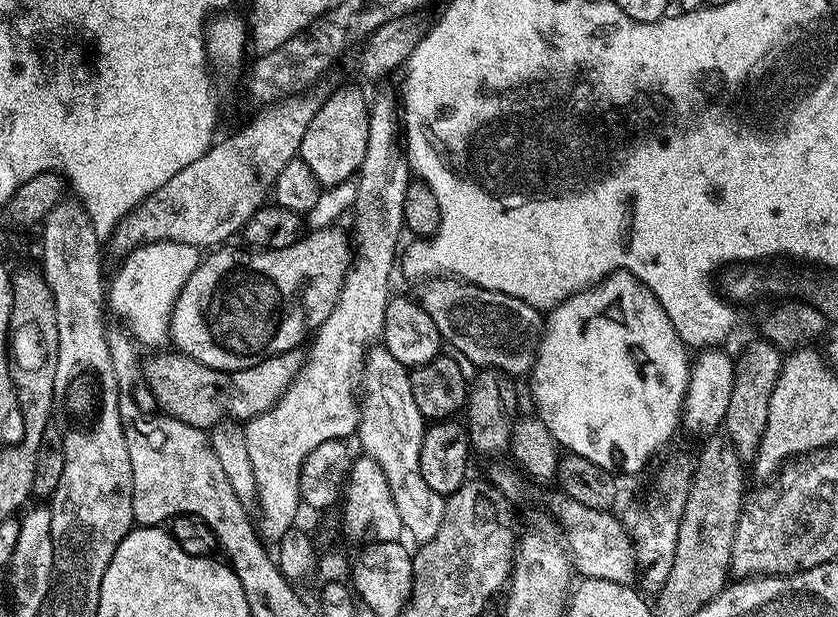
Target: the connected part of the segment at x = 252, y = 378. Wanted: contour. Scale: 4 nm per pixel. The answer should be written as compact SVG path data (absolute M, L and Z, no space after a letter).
M303 347L291 348L282 354L267 356L253 368L237 372L214 370L174 350L161 351L146 364L146 384L156 395L163 411L195 428L211 430L218 424L247 422L270 410L286 394L296 376L304 369L306 352Z

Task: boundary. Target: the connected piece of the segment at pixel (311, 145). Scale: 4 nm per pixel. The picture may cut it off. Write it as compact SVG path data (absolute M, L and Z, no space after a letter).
M350 88L323 97L319 110L314 118L310 118L310 126L306 126L298 156L313 171L318 184L325 189L352 180L359 173L366 158L366 142L370 130L369 111L369 101L364 101L364 96L358 89Z

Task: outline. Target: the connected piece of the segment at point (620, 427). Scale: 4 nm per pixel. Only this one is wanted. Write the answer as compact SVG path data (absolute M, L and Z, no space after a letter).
M611 272L609 276L598 281L590 288L583 288L578 294L566 298L557 308L547 313L546 323L542 328L540 349L536 352L536 362L530 373L532 380L532 400L536 403L535 415L544 423L546 430L556 440L557 445L565 453L582 458L590 458L598 466L602 466L607 472L621 474L620 472L640 472L648 464L648 459L671 438L682 424L684 399L688 389L690 375L689 349L680 340L678 330L674 330L674 322L666 318L666 310L654 298L654 294L641 280L634 278L628 272Z

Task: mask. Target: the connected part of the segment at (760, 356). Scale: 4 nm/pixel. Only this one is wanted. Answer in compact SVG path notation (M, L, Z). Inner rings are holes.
M763 338L750 341L734 356L734 390L730 390L730 410L726 410L722 428L742 458L756 455L762 430L766 430L766 418L770 418L770 394L774 394L781 363L780 349Z

